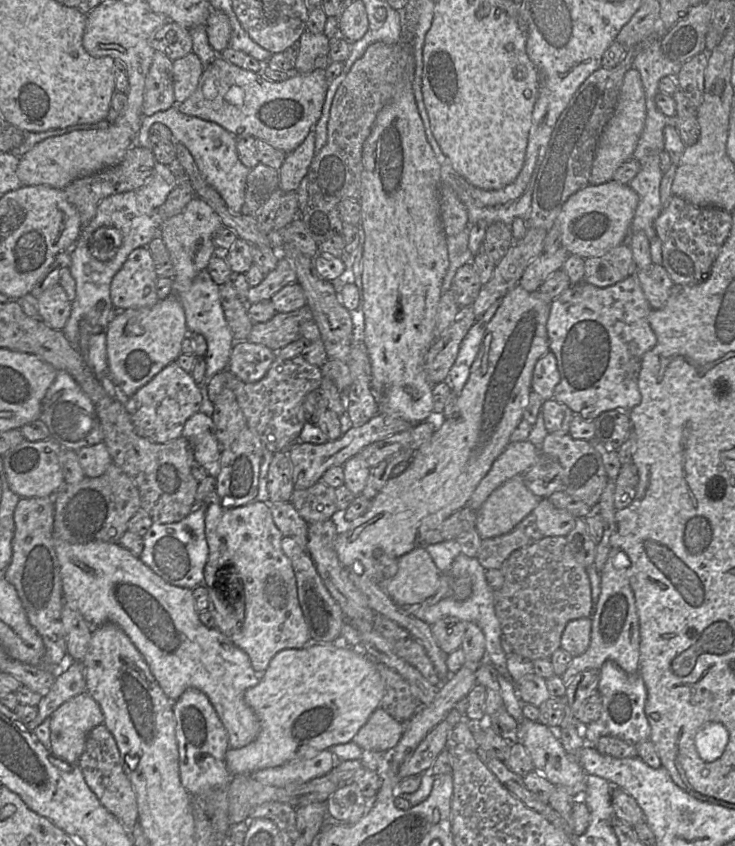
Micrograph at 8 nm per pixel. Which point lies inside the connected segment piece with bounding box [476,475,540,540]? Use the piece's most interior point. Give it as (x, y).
(508, 505)

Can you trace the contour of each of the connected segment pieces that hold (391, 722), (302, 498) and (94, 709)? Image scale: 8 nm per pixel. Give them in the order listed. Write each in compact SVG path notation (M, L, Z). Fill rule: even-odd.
M379 707L371 713L352 742L362 749L384 753L397 745L403 733L403 723Z
M319 481L304 490L294 490L290 503L308 523L337 519L335 489Z
M87 691L72 697L50 717L51 753L67 763L78 763L89 732L103 722L99 704Z

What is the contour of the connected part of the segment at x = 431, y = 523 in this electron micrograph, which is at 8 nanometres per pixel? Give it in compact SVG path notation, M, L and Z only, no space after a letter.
M517 284L502 299L488 323L479 352L470 368L469 378L458 396L459 417L436 420L432 437L418 450L408 469L400 476L390 478L381 492L371 500L368 510L343 527L334 540L334 548L342 566L350 573L356 563L361 563L364 574L381 582L381 565L375 551L399 559L418 546L423 545L423 536L436 529L447 518L469 505L469 501L494 461L510 443L510 436L523 419L523 410L530 392L536 362L549 351L547 320L550 302L541 298L538 290L529 292Z

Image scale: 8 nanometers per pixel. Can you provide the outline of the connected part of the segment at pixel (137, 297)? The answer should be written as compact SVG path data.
M140 247L133 250L123 264L122 268L113 277L110 285L110 297L115 308L143 308L152 307L158 301L156 283L158 276L155 272L154 262L148 248Z

